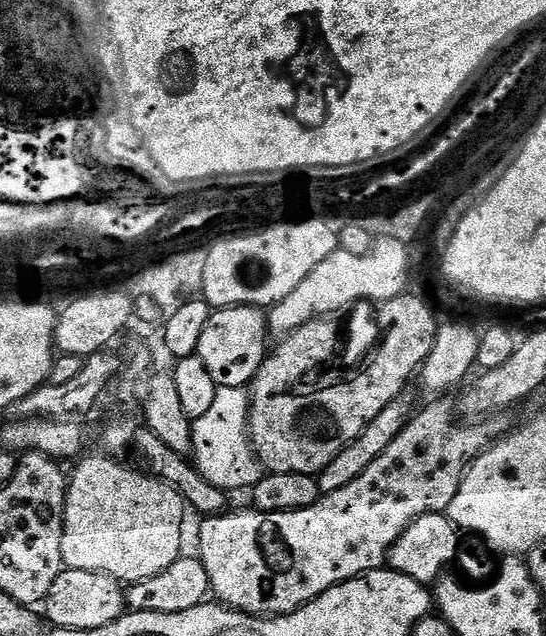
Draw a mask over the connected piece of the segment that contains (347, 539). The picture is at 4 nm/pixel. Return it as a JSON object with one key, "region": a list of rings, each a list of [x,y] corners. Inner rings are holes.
{"region":[[[435,399],[432,401],[435,402],[432,405],[425,406],[419,414],[416,412],[406,422],[406,425],[397,437],[389,443],[389,447],[386,447],[385,451],[381,452],[381,455],[373,459],[361,471],[361,475],[357,475],[352,482],[342,486],[340,490],[322,494],[319,501],[313,503],[313,507],[305,507],[301,511],[293,511],[292,513],[262,513],[260,509],[248,507],[248,509],[239,509],[236,513],[224,511],[215,514],[213,517],[203,517],[199,525],[199,550],[197,550],[197,556],[211,580],[211,593],[214,596],[219,596],[216,598],[222,604],[226,605],[227,608],[235,609],[239,613],[248,613],[251,617],[284,617],[286,613],[296,613],[302,605],[309,604],[309,602],[317,599],[325,591],[329,591],[341,583],[351,581],[354,577],[359,577],[363,573],[368,573],[370,569],[384,568],[388,564],[389,554],[393,546],[397,543],[397,539],[401,539],[403,532],[418,517],[426,513],[446,513],[449,503],[453,503],[453,495],[457,495],[457,491],[463,482],[463,477],[467,474],[468,469],[470,469],[472,461],[504,432],[503,425],[499,422],[499,419],[487,419],[482,423],[463,423],[467,425],[458,425],[455,422],[457,409],[452,402],[450,405],[447,399]]]}

